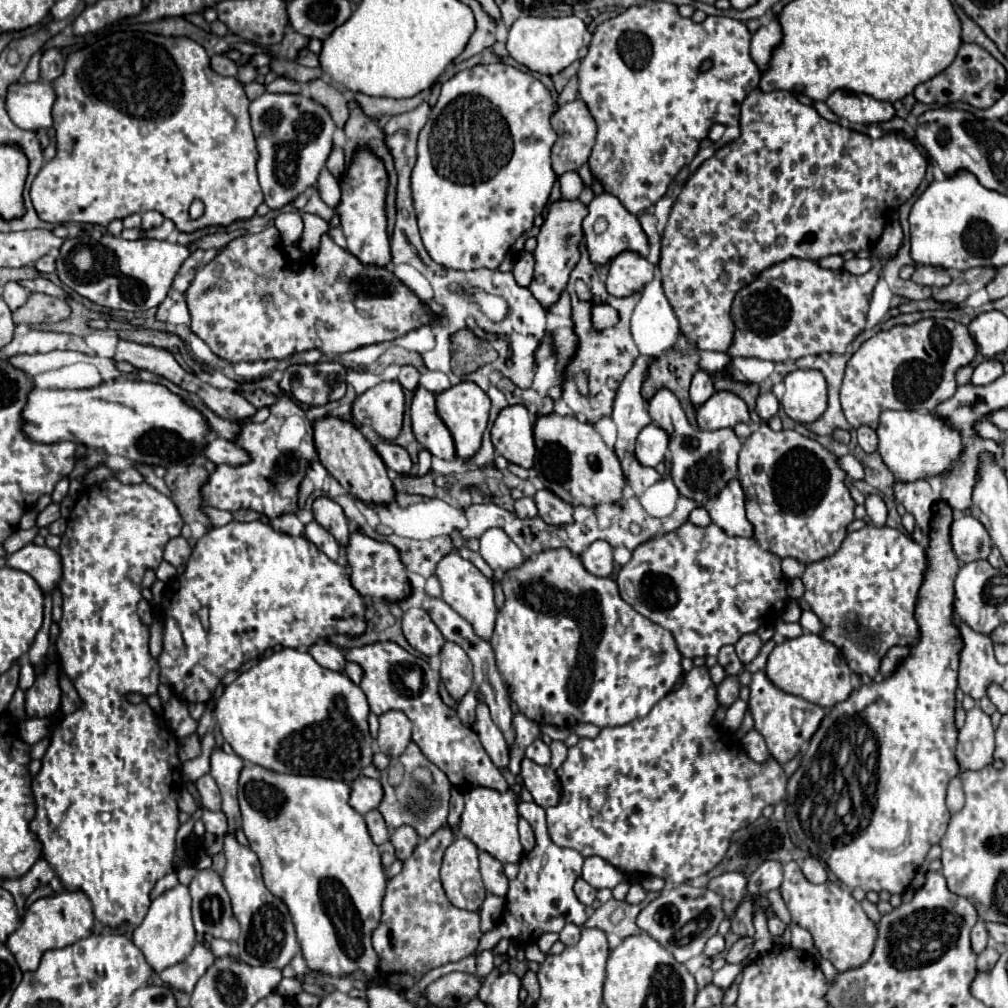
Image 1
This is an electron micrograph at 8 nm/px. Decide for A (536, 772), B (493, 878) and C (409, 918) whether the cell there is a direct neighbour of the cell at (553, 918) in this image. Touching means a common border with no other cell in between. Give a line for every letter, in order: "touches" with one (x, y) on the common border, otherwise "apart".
A: touches (539, 805)
B: touches (507, 889)
C: touches (479, 943)

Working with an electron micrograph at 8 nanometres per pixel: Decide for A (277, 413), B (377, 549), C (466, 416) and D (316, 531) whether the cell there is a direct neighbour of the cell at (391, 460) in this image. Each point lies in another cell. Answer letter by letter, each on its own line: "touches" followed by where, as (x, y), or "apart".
A: apart
B: apart
C: apart
D: apart

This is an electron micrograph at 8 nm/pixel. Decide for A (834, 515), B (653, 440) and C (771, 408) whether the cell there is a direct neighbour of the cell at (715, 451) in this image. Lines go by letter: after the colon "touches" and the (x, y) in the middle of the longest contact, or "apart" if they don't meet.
A: touches (737, 459)
B: touches (667, 434)
C: apart

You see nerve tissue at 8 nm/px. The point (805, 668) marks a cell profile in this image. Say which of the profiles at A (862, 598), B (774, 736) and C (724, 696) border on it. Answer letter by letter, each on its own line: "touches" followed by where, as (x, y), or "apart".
A: touches (840, 649)
B: touches (791, 693)
C: apart

